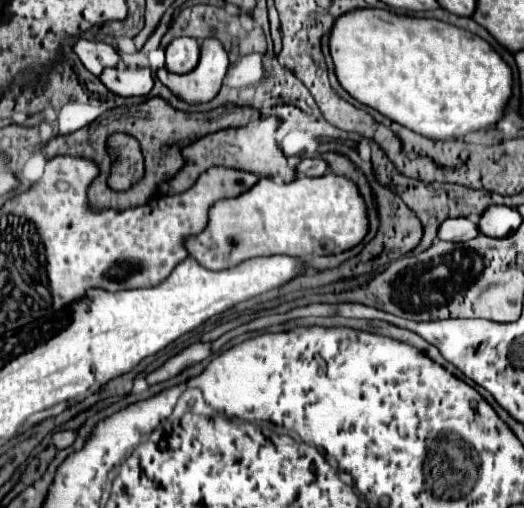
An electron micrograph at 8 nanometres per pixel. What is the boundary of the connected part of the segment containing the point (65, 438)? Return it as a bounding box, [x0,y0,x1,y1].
[53,431,75,449]

